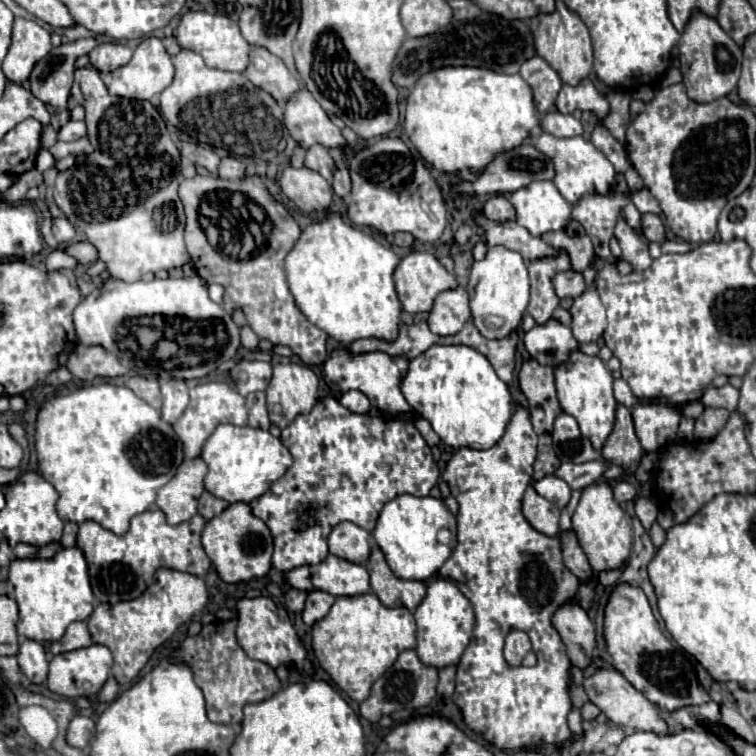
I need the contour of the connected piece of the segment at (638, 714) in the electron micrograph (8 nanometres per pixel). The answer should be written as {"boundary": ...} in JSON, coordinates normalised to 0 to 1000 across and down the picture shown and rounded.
{"boundary":[[[791,886],[788,892],[778,894],[772,899],[775,905],[775,918],[780,923],[780,929],[786,929],[810,958],[815,960],[828,960],[836,966],[854,966],[854,968],[865,968],[870,974],[881,974],[884,958],[878,955],[878,950],[873,947],[870,937],[847,915],[841,913],[817,886]]]}

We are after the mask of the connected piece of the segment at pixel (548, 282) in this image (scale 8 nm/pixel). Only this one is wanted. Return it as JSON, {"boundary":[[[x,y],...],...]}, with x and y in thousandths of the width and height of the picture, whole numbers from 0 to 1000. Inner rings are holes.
{"boundary":[[[743,331],[738,341],[706,344],[698,349],[701,362],[701,405],[698,415],[709,423],[709,429],[722,429],[730,421],[730,413],[741,405],[741,394],[733,389],[730,365],[741,357],[741,352],[754,352],[751,336]]]}

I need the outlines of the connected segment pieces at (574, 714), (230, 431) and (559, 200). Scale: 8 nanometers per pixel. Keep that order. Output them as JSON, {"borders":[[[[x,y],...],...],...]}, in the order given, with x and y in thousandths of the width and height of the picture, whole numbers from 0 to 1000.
{"borders":[[[[757,937],[757,942],[751,944],[751,960],[762,974],[770,974],[770,947],[765,937]]],[[[291,561],[283,569],[267,593],[267,608],[275,614],[275,627],[270,635],[272,648],[304,667],[331,667],[344,659],[386,614],[386,603],[370,579],[362,579],[357,571],[344,566],[310,561]]],[[[728,238],[704,241],[698,249],[688,249],[688,254],[675,259],[675,267],[683,275],[683,294],[704,312],[746,304],[757,291],[757,272]]]]}

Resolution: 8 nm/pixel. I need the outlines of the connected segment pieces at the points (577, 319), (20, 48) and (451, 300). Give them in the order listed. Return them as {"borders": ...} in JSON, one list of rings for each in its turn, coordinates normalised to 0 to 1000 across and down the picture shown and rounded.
{"borders":[[[[786,378],[759,397],[754,415],[757,415],[757,439],[767,455],[788,452],[799,442],[802,410]]],[[[21,24],[16,42],[16,61],[3,85],[3,93],[13,108],[32,111],[48,87],[69,66],[66,42],[58,40],[50,29]]],[[[606,378],[603,384],[585,386],[574,397],[566,431],[579,444],[601,444],[619,426],[619,421],[622,421],[619,389],[611,378]]]]}

